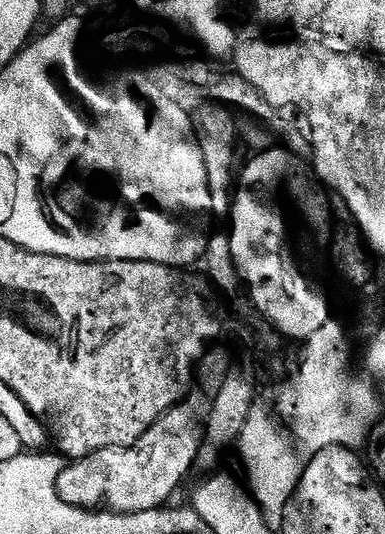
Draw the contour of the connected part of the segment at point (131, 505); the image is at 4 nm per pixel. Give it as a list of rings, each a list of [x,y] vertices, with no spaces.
[[[189,393],[181,397],[180,401],[172,406],[132,446],[107,446],[101,450],[90,452],[84,458],[78,458],[61,465],[60,475],[56,481],[56,491],[64,498],[65,502],[85,508],[96,508],[103,504],[109,510],[125,510],[132,512],[142,508],[163,506],[176,487],[188,474],[188,469],[194,466],[198,458],[198,451],[202,441],[202,402],[196,394]]]

